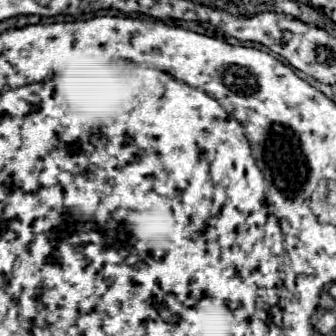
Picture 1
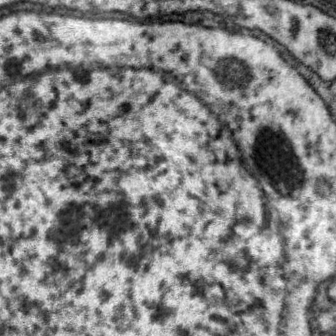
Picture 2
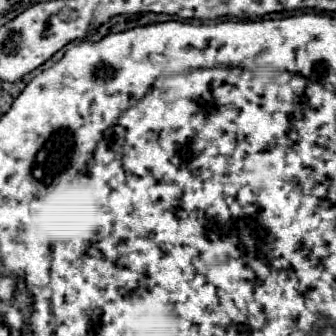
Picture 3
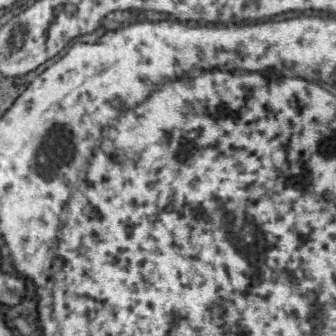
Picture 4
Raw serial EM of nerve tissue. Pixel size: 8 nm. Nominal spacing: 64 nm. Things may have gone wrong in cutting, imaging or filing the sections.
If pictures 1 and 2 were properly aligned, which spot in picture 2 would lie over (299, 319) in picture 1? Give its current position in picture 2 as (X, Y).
(301, 317)

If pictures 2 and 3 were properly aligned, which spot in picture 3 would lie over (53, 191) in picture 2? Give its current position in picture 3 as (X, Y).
(280, 193)

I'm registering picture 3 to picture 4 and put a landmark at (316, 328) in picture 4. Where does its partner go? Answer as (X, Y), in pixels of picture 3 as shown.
(315, 329)

